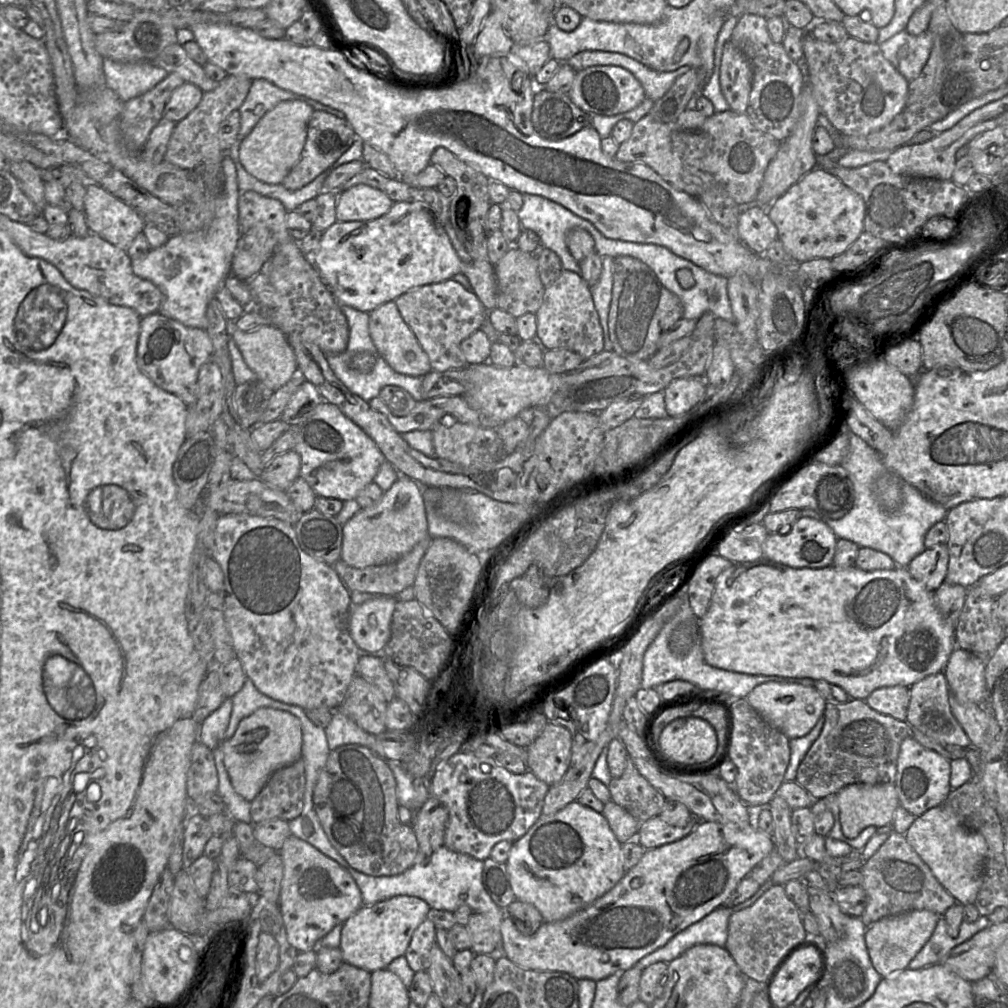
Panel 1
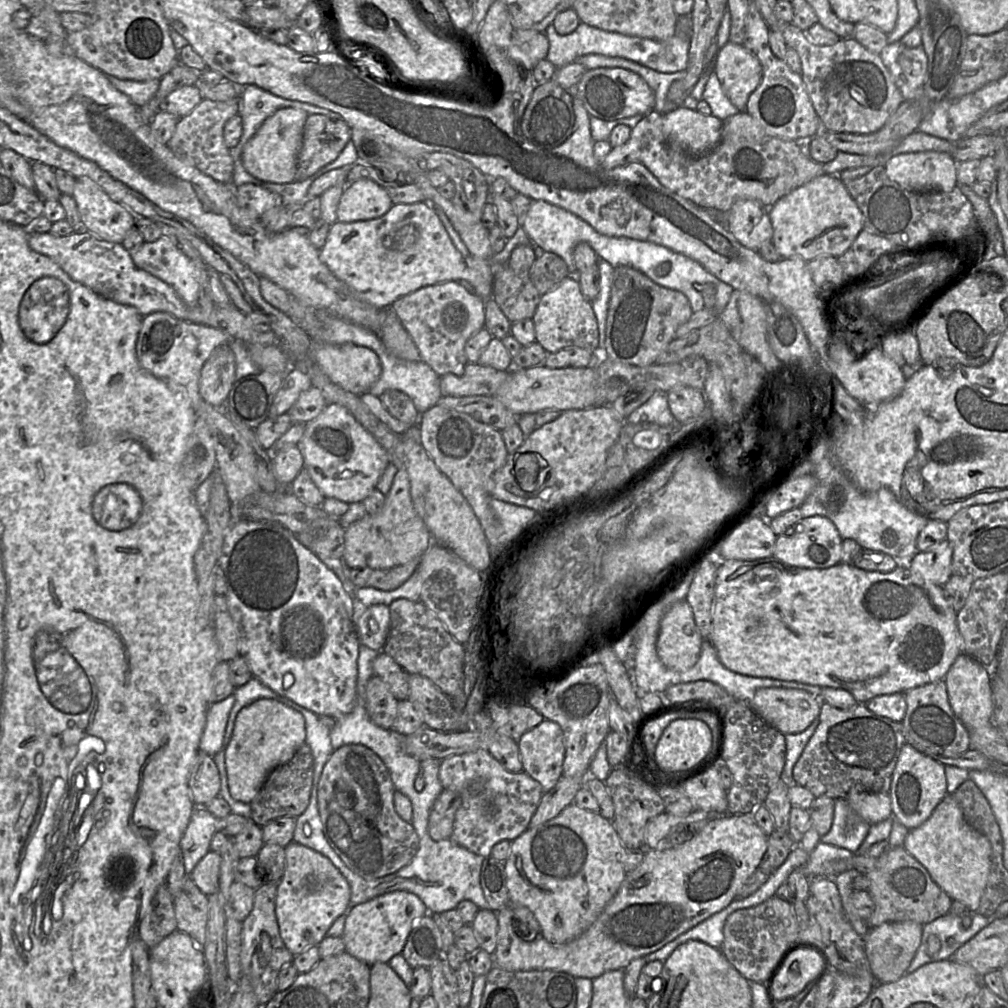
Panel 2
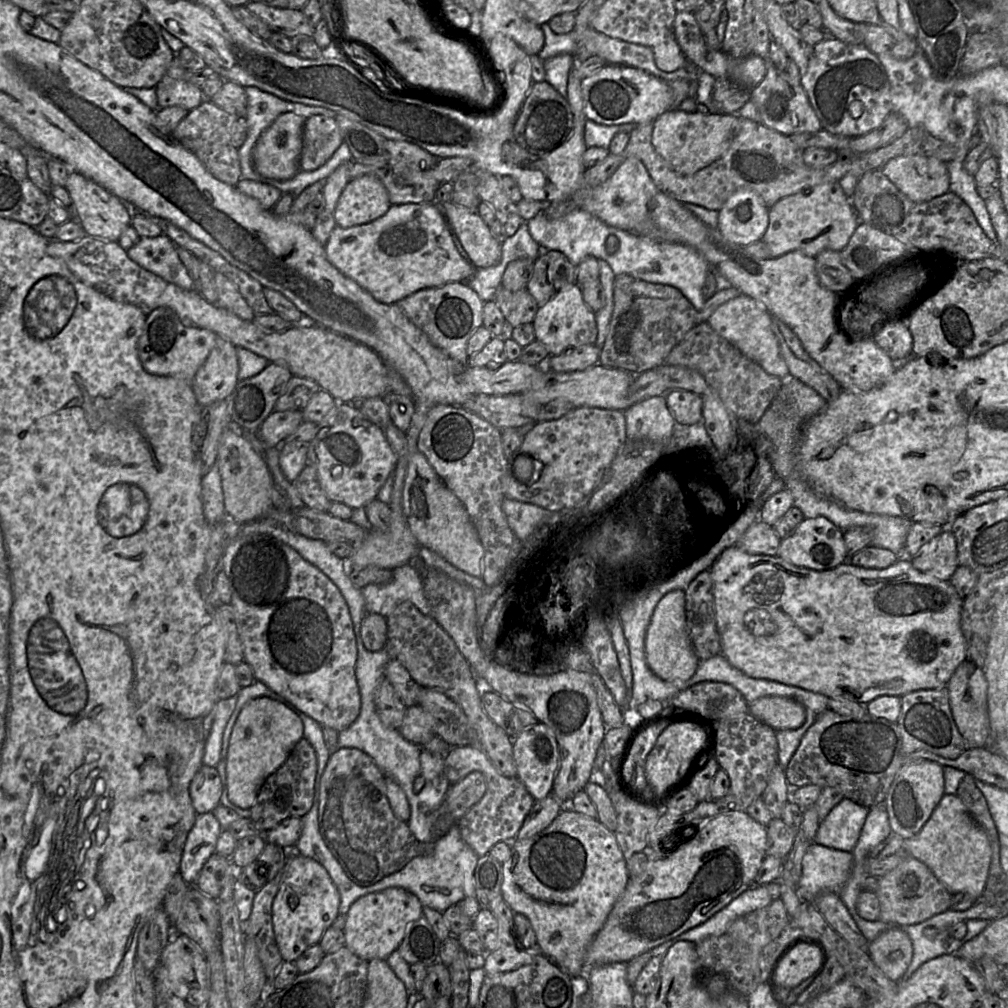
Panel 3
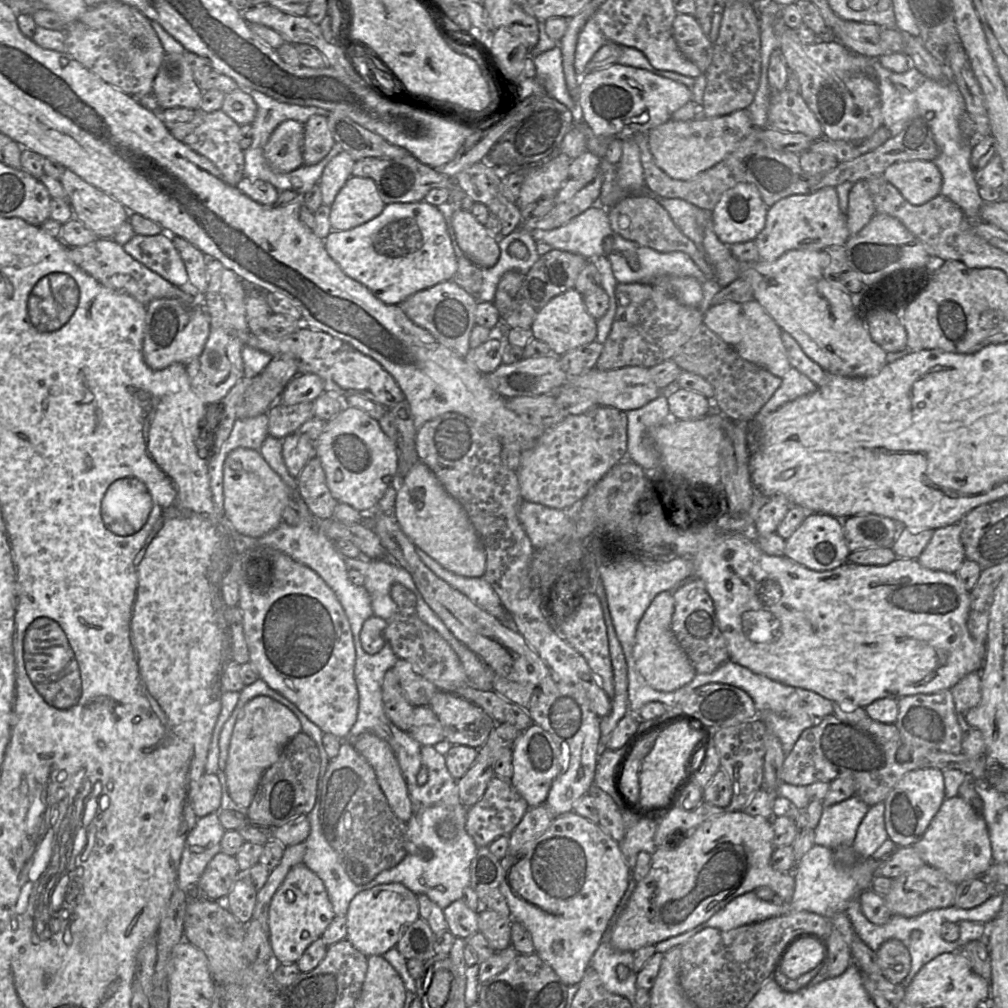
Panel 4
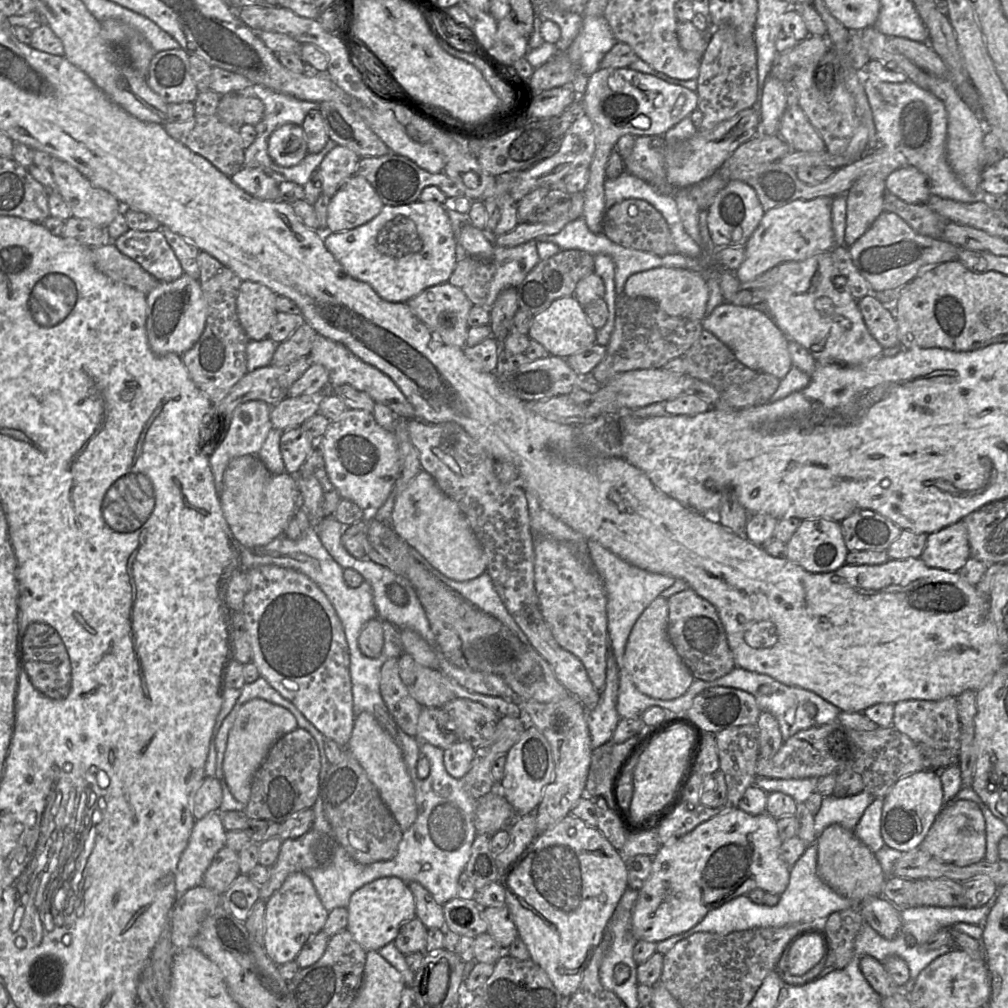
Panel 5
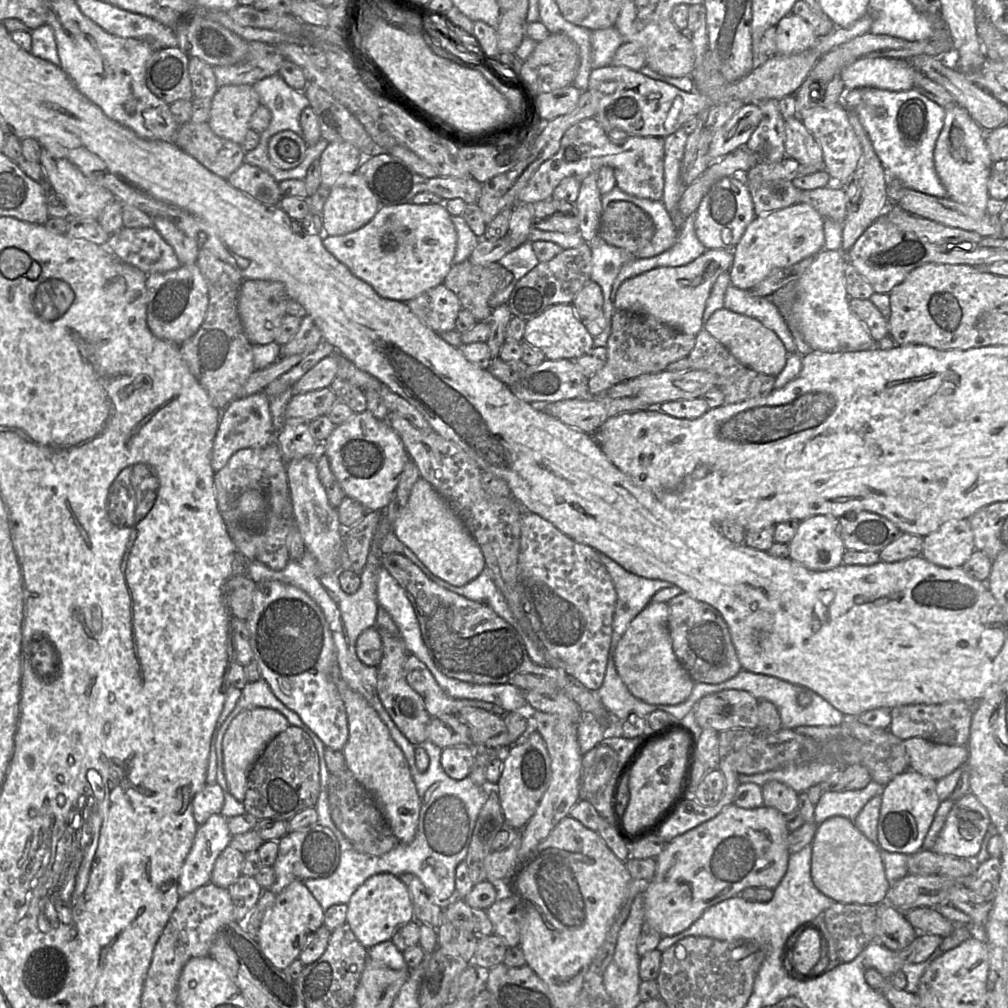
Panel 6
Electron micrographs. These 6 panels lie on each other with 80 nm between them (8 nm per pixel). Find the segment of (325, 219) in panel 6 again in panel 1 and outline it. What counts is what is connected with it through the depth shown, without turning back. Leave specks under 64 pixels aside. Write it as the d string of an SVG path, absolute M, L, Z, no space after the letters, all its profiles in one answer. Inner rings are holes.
M365 184L337 191L338 222L373 220L386 214L394 204L383 191Z

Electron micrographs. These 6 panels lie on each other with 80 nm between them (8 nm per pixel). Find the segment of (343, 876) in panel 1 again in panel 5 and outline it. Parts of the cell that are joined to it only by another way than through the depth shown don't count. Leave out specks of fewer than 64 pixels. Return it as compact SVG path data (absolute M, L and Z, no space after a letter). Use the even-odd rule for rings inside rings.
M305 872L291 873L280 889L266 901L264 949L268 957L278 966L294 961L306 942L323 930L328 914L307 874Z

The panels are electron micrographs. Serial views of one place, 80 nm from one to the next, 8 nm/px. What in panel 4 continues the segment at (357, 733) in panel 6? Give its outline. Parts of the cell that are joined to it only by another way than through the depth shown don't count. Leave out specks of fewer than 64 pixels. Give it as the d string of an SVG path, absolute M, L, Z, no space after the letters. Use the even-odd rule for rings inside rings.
M363 733L352 741L354 748L375 770L378 783L395 815L407 823L412 803L398 760L391 746L383 739Z

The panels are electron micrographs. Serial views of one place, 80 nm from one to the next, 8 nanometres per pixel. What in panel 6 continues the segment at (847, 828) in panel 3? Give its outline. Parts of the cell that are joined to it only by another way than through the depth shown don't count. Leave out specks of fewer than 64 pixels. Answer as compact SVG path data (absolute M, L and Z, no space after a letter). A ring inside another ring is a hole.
M871 781L859 790L823 792L814 809L814 822L819 825L833 816L843 816L854 821L863 807L875 796L881 795L884 787Z

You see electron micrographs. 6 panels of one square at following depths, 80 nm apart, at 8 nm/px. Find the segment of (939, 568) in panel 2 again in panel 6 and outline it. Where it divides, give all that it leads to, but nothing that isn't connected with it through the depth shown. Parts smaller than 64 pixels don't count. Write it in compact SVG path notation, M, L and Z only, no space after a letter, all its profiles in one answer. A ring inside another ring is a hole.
M961 519L946 522L923 537L921 555L935 565L959 568L974 551L974 535L969 520Z

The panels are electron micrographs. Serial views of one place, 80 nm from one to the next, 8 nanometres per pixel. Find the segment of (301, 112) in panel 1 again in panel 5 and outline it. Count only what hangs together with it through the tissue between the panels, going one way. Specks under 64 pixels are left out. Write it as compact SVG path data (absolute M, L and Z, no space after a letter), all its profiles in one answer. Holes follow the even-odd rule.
M293 123L278 127L268 139L267 151L278 166L292 167L299 164L308 154L302 127Z

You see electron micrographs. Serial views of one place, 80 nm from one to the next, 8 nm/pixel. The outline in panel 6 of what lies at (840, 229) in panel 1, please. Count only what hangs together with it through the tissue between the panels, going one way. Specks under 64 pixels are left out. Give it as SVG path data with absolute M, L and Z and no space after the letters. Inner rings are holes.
M796 203L756 217L734 248L734 259L729 269L730 284L750 290L775 269L789 267L818 254L825 244L824 221L813 207L805 203Z

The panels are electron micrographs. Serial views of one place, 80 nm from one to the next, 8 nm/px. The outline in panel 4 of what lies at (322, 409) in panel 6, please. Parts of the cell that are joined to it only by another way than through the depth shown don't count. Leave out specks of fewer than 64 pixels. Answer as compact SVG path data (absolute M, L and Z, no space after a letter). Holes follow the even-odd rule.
M302 402L289 406L275 403L268 411L268 435L283 440L313 417L313 402Z

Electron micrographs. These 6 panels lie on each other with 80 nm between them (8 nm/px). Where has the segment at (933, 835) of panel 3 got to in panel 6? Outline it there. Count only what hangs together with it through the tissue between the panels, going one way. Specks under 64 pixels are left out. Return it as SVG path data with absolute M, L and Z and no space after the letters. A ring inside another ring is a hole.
M969 791L955 801L932 850L938 854L975 861L990 824L986 808Z

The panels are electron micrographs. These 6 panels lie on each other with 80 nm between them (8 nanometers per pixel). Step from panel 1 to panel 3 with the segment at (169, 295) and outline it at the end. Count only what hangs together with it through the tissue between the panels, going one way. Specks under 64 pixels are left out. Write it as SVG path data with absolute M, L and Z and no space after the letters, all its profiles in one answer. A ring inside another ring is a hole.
M164 233L157 237L142 237L139 241L127 250L128 257L140 267L158 275L165 281L173 283L187 290L194 289L194 282L188 270L180 260L173 241Z

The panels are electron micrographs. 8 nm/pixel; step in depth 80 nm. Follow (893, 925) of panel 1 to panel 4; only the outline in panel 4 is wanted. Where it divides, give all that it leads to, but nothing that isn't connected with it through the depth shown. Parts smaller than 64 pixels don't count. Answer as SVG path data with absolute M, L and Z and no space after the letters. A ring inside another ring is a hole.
M890 939L880 946L876 956L882 975L893 984L901 984L911 966L908 948L900 940Z

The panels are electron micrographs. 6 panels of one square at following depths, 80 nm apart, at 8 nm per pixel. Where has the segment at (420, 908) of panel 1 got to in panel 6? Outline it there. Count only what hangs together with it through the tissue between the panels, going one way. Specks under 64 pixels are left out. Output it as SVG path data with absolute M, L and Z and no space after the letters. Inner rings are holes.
M391 873L369 877L354 892L347 905L346 923L366 949L390 940L400 926L414 920L411 894L399 877Z

